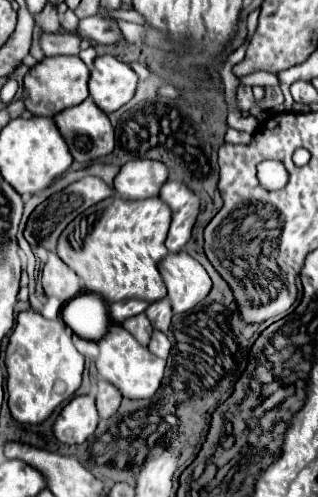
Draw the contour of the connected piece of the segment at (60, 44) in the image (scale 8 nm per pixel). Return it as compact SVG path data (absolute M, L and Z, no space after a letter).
M70 32L40 34L40 48L42 48L44 56L78 54L80 52L80 38L78 38L78 34L70 34Z

